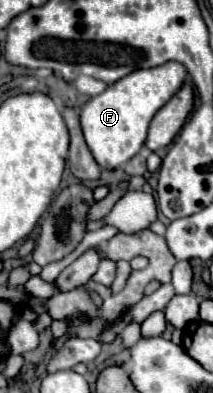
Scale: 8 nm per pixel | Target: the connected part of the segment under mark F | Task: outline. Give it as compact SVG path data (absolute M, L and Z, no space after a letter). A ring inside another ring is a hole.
M177 61L153 69L137 69L117 83L109 85L101 95L89 99L81 107L81 129L95 161L103 169L117 169L135 157L147 139L147 127L153 115L179 91L187 79L187 69Z

